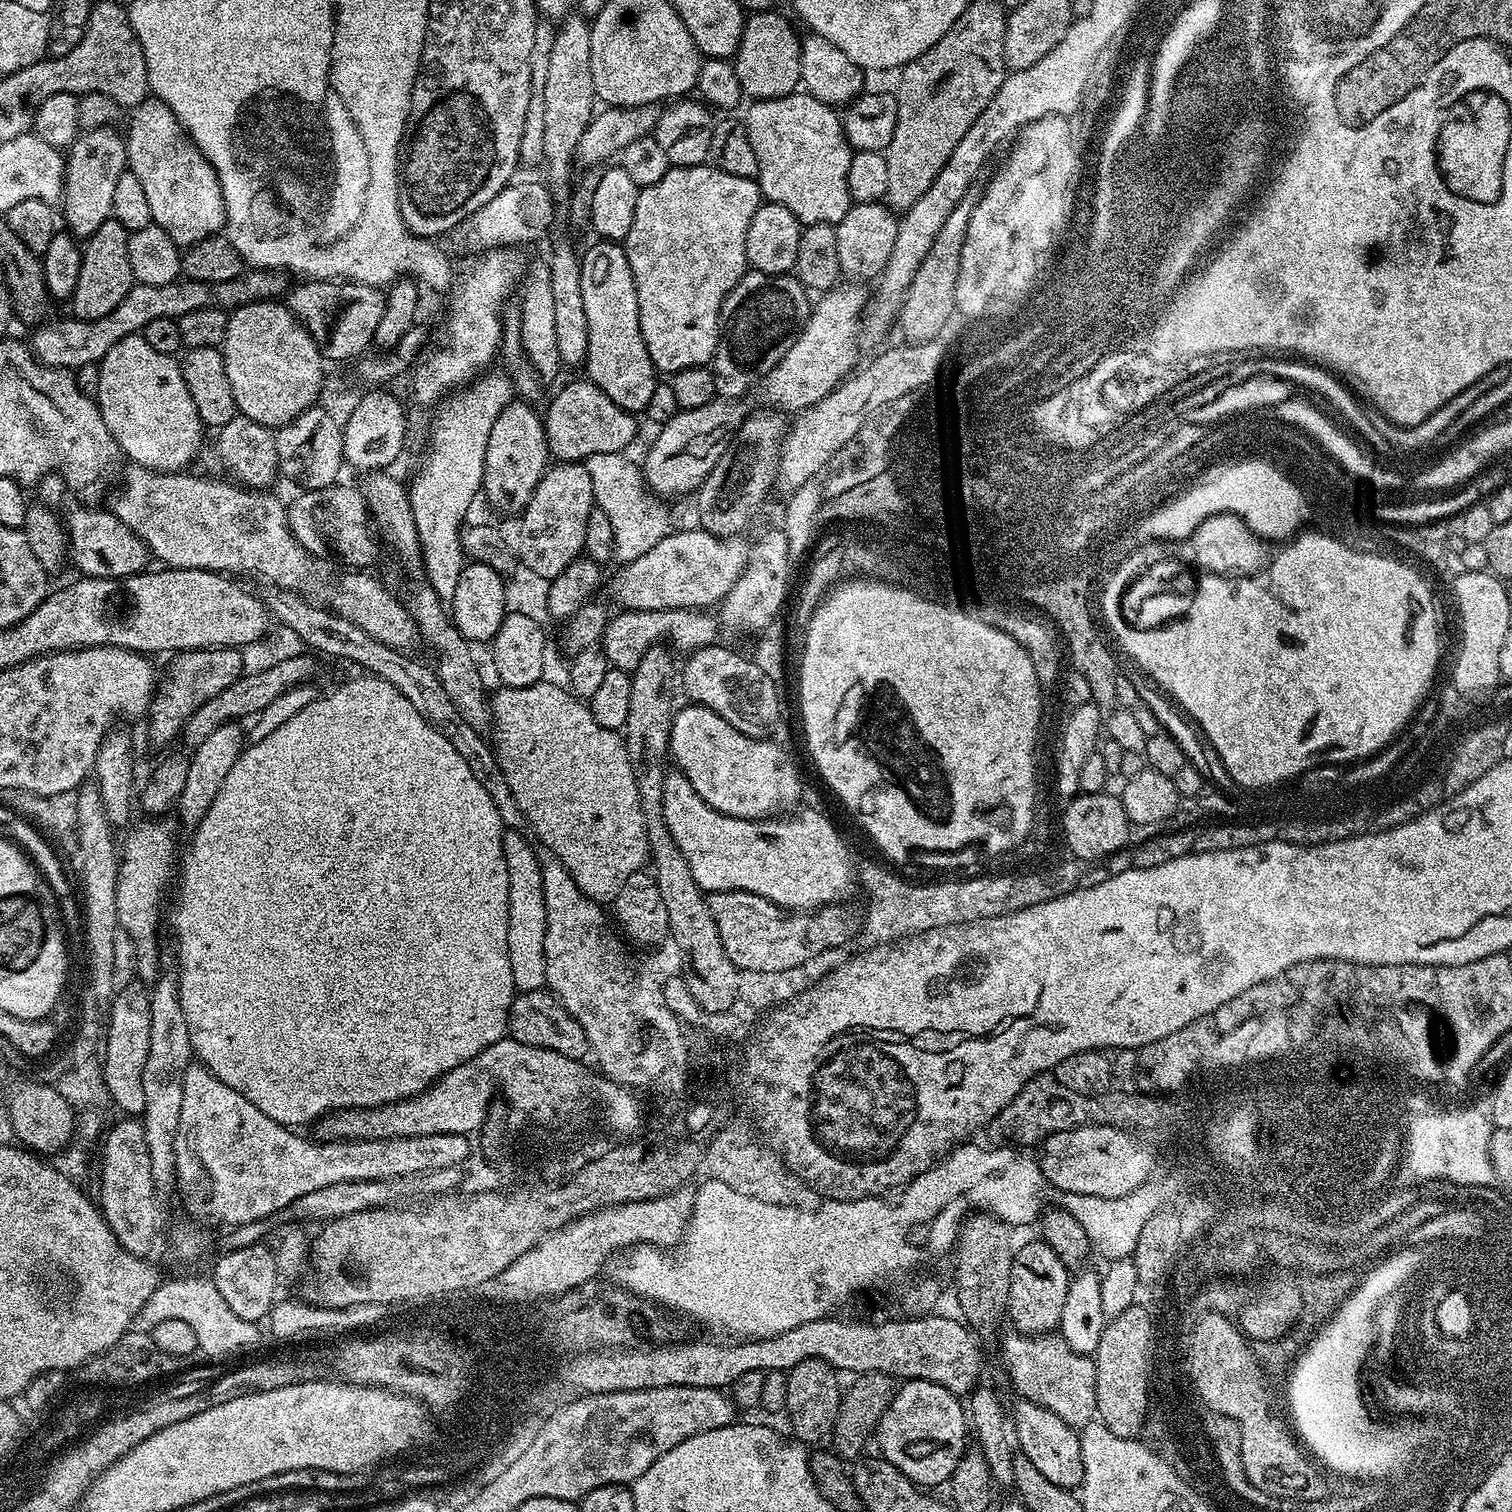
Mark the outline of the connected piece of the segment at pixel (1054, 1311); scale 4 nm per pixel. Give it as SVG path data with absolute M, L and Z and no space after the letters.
M1036 1238L1021 1248L1019 1245L1012 1258L1012 1277L1006 1309L1007 1319L1012 1319L1012 1324L1016 1327L1013 1329L1032 1337L1055 1333L1060 1326L1062 1308L1066 1306L1069 1279L1069 1265L1043 1239Z

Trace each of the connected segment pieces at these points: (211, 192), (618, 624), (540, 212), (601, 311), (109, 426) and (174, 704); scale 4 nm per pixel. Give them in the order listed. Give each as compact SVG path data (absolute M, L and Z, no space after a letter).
M144 100L131 109L130 116L132 121L126 131L128 168L142 182L142 190L146 190L152 223L166 230L177 246L197 244L202 238L217 235L225 227L224 199L214 166L197 150L163 100Z
M667 608L666 610L620 610L609 619L602 647L609 665L621 668L622 671L631 674L642 662L642 654L650 650L655 644L667 642L677 653L691 654L697 648L704 648L707 644L717 643L718 624L700 610L686 608Z
M509 183L507 188L494 194L494 198L486 202L486 206L474 210L474 214L467 216L461 224L452 229L450 239L454 247L461 248L464 252L472 252L468 254L476 254L481 250L493 248L515 249L520 246L516 244L532 244L547 234L548 227L552 224L553 196L547 183L516 183Z
M595 242L582 252L580 269L582 270L582 306L586 310L586 326L588 327L588 353L583 367L588 368L587 379L593 380L618 406L627 412L640 414L645 411L654 394L654 386L658 383L658 373L652 364L650 354L646 350L646 342L642 338L642 330L638 322L638 294L634 286L634 278L630 270L630 262L624 253L624 245L620 242Z
M143 335L127 336L122 338L122 342L118 342L110 350L110 354L106 354L103 360L100 361L100 381L98 382L98 390L94 397L97 404L100 405L100 413L106 422L106 430L110 430L110 434L116 440L116 445L119 446L121 453L131 463L138 464L143 468L149 468L155 472L182 472L189 466L188 463L195 458L200 452L200 443L204 440L206 429L204 424L198 418L198 406L194 406L194 398L190 398L190 390L186 390L186 378L182 378L182 370L176 356L167 356L166 354L158 354L158 350L153 350L150 342L146 342Z
M195 648L189 652L178 652L171 657L172 677L161 679L153 695L152 703L148 705L146 721L148 732L156 744L164 744L167 740L177 739L184 723L214 694L222 694L226 686L230 686L245 675L245 653L238 648Z

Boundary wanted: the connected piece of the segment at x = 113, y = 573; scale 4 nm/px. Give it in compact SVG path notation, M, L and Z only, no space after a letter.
M107 507L104 508L72 508L66 516L66 556L77 568L81 577L93 576L94 578L106 578L107 580L121 580L124 576L134 576L138 572L145 571L149 567L150 553L146 542L126 526Z

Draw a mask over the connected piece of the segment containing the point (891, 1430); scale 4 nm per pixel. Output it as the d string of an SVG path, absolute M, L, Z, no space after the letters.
M905 1379L897 1387L895 1394L892 1395L890 1406L882 1414L880 1425L874 1433L874 1440L880 1443L879 1455L889 1460L898 1471L910 1477L915 1484L932 1486L928 1484L943 1485L952 1479L958 1462L965 1454L964 1443L967 1442L968 1436L970 1440L970 1421L959 1395L932 1381Z

